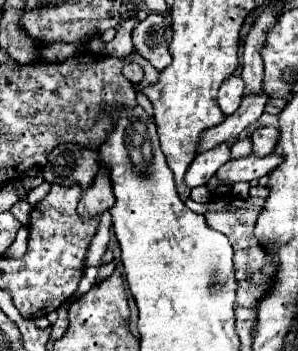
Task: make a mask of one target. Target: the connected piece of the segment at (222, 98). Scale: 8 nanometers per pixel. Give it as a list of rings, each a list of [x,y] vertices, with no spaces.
[[[232,74],[230,78],[224,80],[220,92],[218,92],[218,104],[222,108],[222,112],[228,116],[228,114],[234,114],[242,102],[242,96],[244,96],[244,80],[236,74]]]

